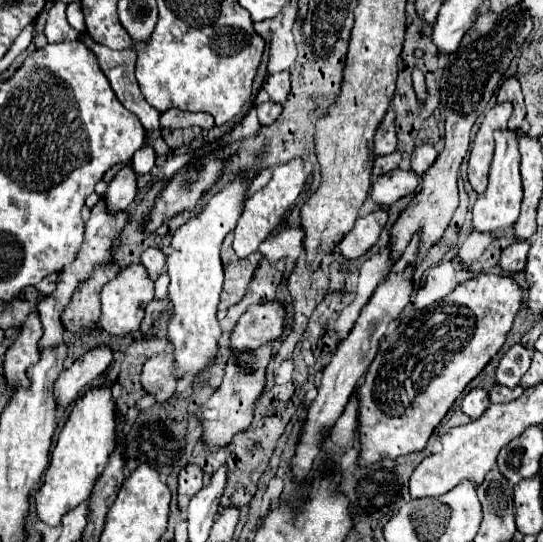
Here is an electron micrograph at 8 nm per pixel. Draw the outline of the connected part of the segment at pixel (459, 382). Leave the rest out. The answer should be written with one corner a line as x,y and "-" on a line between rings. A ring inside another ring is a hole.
479,274
439,302
403,318
383,344
359,386
359,466
425,448
437,424
465,386
501,350
521,308
523,288
509,274

